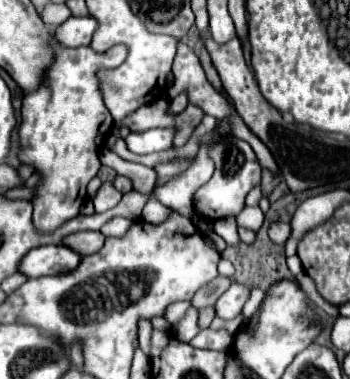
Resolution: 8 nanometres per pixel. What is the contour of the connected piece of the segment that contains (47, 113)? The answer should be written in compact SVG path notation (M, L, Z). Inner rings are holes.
M48 26L48 30L52 34L50 48L54 52L54 62L50 64L48 74L38 90L26 92L22 100L22 150L18 154L22 162L34 164L42 174L42 182L36 188L36 198L32 200L36 208L36 230L42 234L50 234L70 218L78 216L80 206L88 198L88 183L97 175L97 166L101 166L98 152L110 124L114 126L102 98L98 72L118 68L126 58L124 46L120 46L120 52L104 54L98 54L90 46L68 48L54 38L56 26Z

